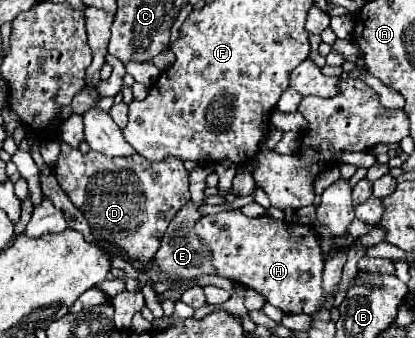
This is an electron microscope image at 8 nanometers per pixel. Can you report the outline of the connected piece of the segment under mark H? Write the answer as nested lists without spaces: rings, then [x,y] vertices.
[[[224,210],[202,216],[194,230],[202,236],[202,244],[210,248],[214,270],[220,276],[260,292],[266,302],[284,314],[314,314],[320,310],[324,256],[318,236],[310,226],[298,222],[286,224],[268,216],[248,218],[240,210]]]

